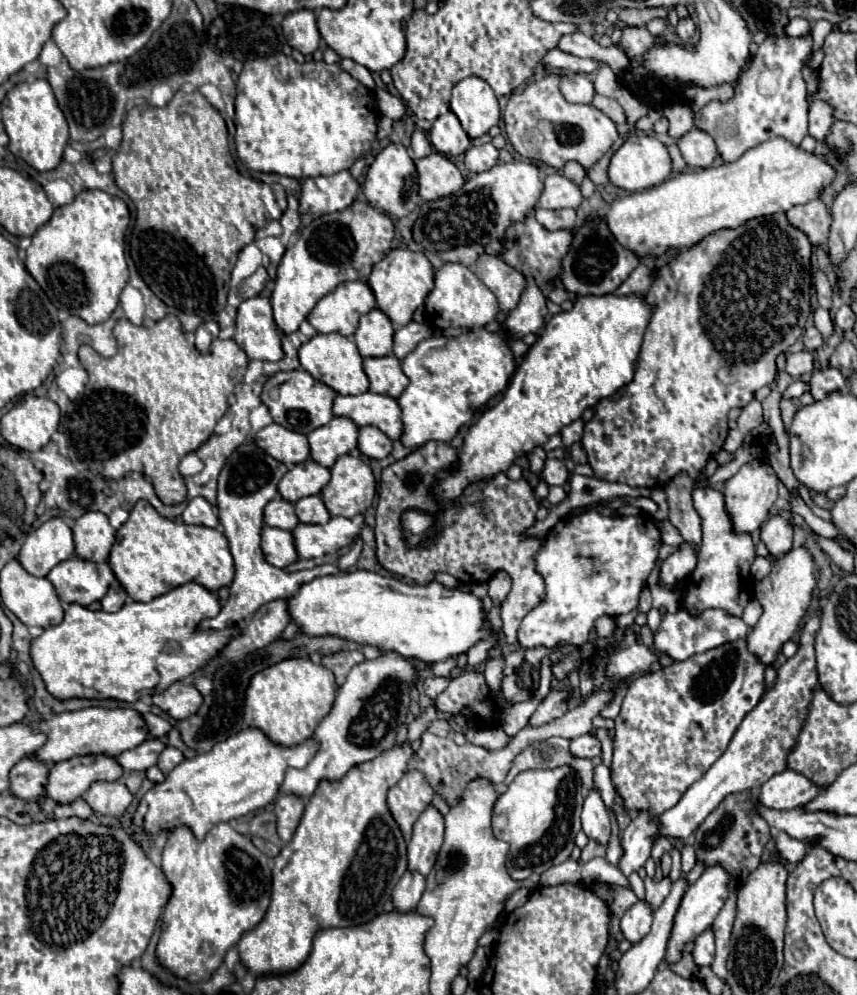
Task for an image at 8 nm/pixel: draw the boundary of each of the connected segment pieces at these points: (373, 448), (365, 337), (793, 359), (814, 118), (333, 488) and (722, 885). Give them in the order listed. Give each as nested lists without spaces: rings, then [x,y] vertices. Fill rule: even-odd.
[[[360,427],[358,449],[370,459],[384,459],[392,451],[392,439],[388,439],[376,427]]]
[[[372,309],[360,317],[360,325],[354,333],[354,343],[362,357],[386,357],[392,353],[394,329],[392,321],[380,311]]]
[[[800,351],[800,353],[788,355],[788,359],[786,359],[786,371],[794,379],[812,373],[814,371],[814,355],[810,351]]]
[[[814,101],[810,105],[810,119],[808,119],[808,135],[816,141],[824,141],[824,137],[830,131],[830,125],[834,123],[832,109],[824,101]]]
[[[342,455],[330,471],[332,479],[320,493],[330,515],[354,517],[364,513],[376,495],[372,469],[354,455]]]
[[[708,867],[702,877],[688,887],[688,891],[684,893],[682,901],[680,901],[680,907],[674,915],[674,925],[672,925],[672,933],[670,933],[670,939],[668,939],[668,949],[666,949],[666,955],[664,955],[664,963],[666,965],[672,965],[672,963],[678,963],[682,959],[682,951],[684,951],[684,945],[688,941],[694,941],[702,931],[710,929],[716,915],[720,913],[724,901],[728,899],[728,883],[730,883],[730,875],[722,869],[722,867]]]

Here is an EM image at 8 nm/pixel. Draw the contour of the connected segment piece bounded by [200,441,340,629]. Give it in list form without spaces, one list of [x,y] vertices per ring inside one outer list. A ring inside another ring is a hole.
[[[244,441],[232,457],[224,463],[224,469],[220,471],[218,477],[218,517],[224,527],[224,535],[230,541],[230,553],[234,557],[236,565],[236,575],[230,585],[230,597],[224,603],[222,611],[212,617],[202,621],[200,629],[226,629],[236,623],[242,623],[244,619],[252,617],[260,605],[274,601],[274,599],[288,599],[298,593],[302,585],[316,577],[326,577],[326,575],[338,575],[340,569],[338,565],[320,565],[308,571],[294,571],[288,573],[284,569],[278,569],[270,565],[264,559],[264,553],[260,549],[260,533],[264,527],[262,513],[264,507],[278,495],[278,481],[284,477],[288,467],[276,459],[272,459],[268,453],[264,453],[260,447],[256,447],[254,441]]]

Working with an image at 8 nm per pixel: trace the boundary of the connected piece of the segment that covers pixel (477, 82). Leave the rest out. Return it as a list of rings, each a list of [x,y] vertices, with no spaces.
[[[466,77],[454,85],[450,109],[456,113],[470,139],[488,133],[488,129],[500,121],[498,99],[480,77]]]

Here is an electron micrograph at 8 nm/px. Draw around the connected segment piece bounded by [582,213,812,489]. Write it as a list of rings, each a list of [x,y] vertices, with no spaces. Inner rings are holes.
[[[784,213],[770,215],[770,217],[758,217],[752,221],[746,221],[738,229],[724,229],[718,233],[708,235],[698,245],[684,249],[674,261],[670,261],[666,267],[658,269],[656,279],[652,283],[652,289],[646,293],[646,301],[656,307],[652,313],[652,319],[644,333],[644,343],[638,355],[638,369],[634,373],[632,383],[616,391],[612,397],[606,397],[598,401],[594,407],[594,417],[584,425],[582,445],[588,453],[588,465],[594,471],[594,477],[604,481],[616,481],[626,483],[630,487],[648,487],[648,489],[662,489],[666,483],[676,477],[678,473],[686,473],[692,479],[700,479],[706,463],[718,455],[718,451],[724,445],[724,439],[728,435],[728,411],[732,407],[744,407],[754,399],[754,393],[774,383],[776,379],[776,357],[784,353],[802,333],[806,327],[806,319],[810,315],[810,287],[812,287],[812,269],[810,269],[810,255],[812,245],[808,237],[792,227]]]

